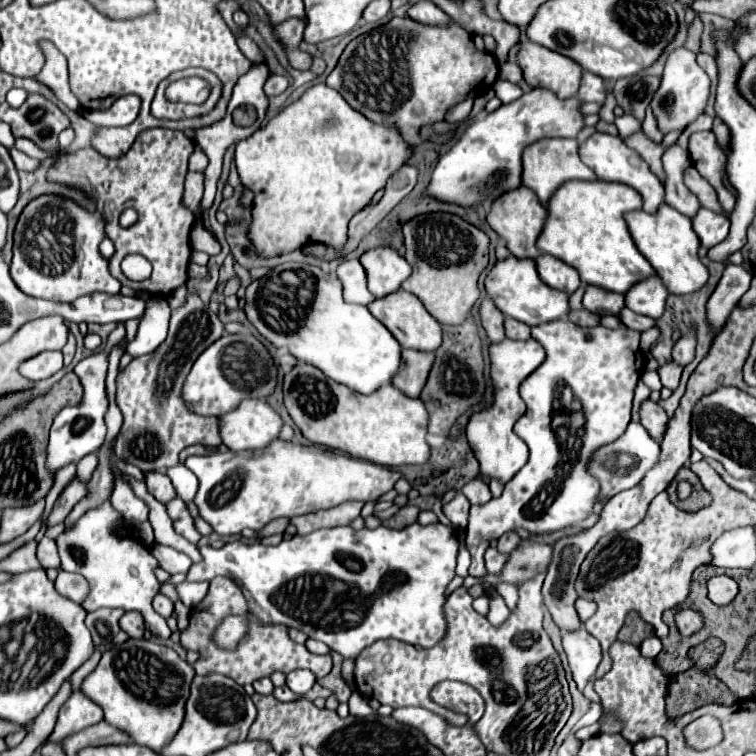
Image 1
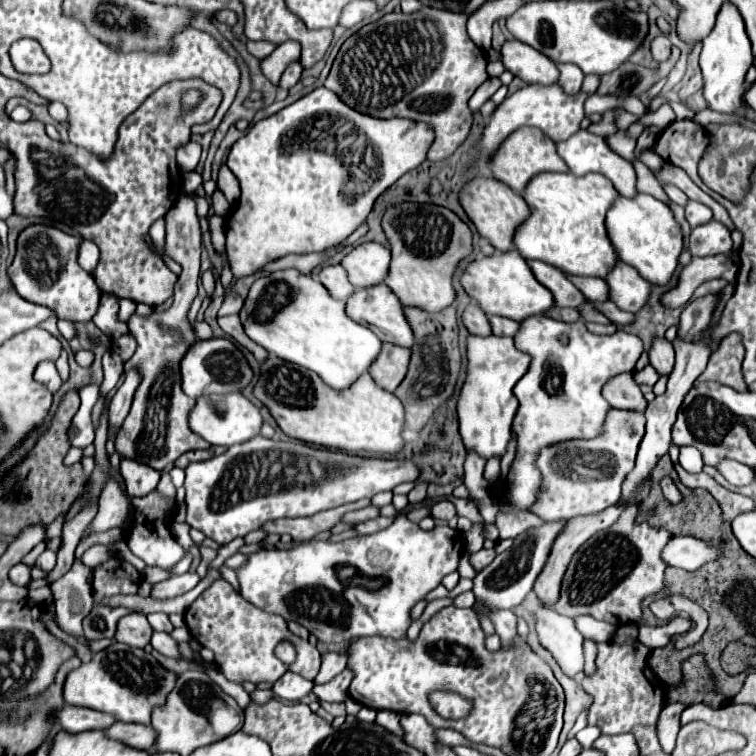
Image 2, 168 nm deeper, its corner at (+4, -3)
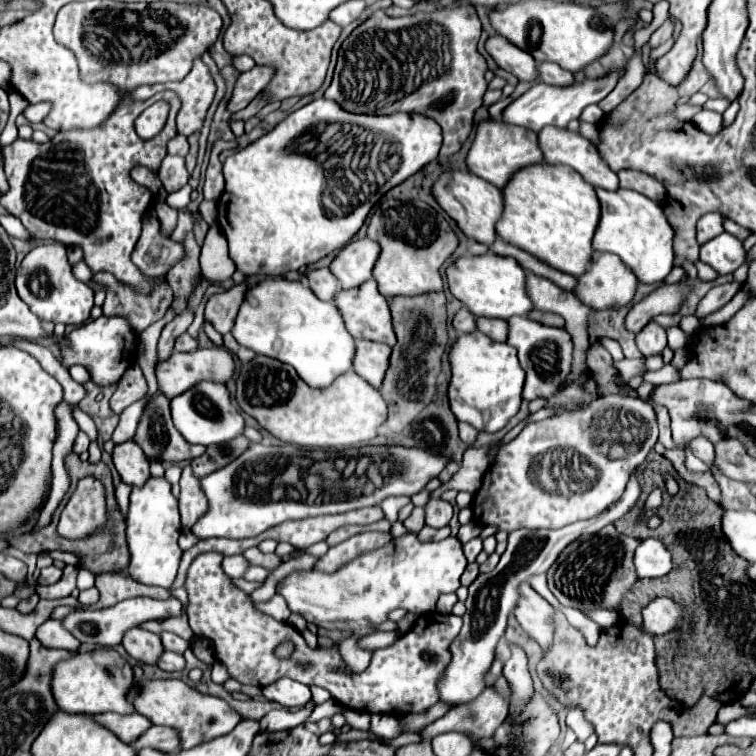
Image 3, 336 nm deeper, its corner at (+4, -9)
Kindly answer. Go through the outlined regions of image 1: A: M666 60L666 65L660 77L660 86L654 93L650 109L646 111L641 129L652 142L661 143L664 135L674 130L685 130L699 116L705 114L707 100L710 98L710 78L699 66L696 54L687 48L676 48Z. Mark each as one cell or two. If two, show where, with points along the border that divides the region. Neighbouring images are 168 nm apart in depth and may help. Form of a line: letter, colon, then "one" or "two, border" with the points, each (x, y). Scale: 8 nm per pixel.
A: two, border (649, 109), (657, 129), (663, 135)

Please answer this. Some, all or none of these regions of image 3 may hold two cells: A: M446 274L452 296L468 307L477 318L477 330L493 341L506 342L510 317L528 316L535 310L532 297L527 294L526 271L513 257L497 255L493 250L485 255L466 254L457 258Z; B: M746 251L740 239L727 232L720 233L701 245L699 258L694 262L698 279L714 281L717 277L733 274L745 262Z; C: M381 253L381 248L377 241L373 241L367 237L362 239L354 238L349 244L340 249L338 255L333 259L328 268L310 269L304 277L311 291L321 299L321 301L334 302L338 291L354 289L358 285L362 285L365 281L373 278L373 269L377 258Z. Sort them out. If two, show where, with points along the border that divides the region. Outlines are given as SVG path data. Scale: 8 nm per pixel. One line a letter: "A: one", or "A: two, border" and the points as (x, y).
A: two, border (477, 318), (479, 316), (486, 316), (503, 318), (506, 321)
B: two, border (698, 259), (709, 264), (719, 275)
C: two, border (327, 268), (336, 279), (340, 289)

